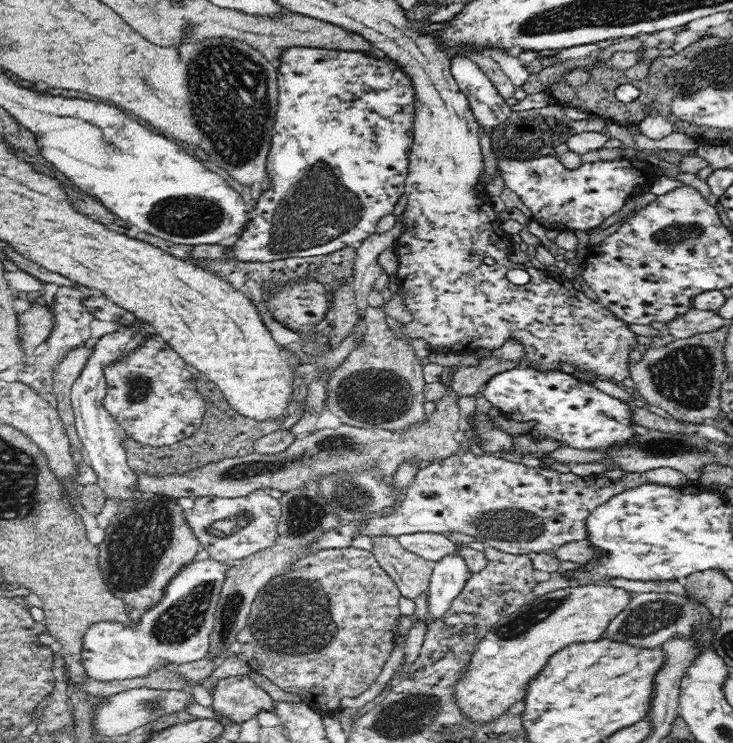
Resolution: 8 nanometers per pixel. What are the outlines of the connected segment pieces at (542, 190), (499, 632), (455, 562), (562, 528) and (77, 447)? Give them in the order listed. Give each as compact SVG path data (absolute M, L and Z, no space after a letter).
M496 145L498 170L505 186L514 191L524 206L532 211L532 220L554 233L560 231L588 230L600 225L620 211L626 199L633 198L642 188L660 177L655 174L658 165L635 157L622 157L617 161L582 163L576 170L566 168L556 155L540 156L530 162L511 158Z
M609 585L596 586L568 586L554 592L549 592L531 602L523 604L510 614L500 618L496 624L486 631L486 634L479 640L473 652L468 672L460 676L460 682L454 686L453 697L459 710L472 721L472 723L492 723L512 708L516 702L524 699L528 692L528 684L540 670L548 664L548 660L555 652L566 648L569 644L578 642L592 642L600 640L602 633L606 630L608 623L626 608L630 599L634 596L622 588Z
M447 554L434 563L427 591L429 613L424 620L427 624L440 618L450 608L469 576L469 568L462 555Z
M471 452L464 453L462 456L452 455L447 457L446 459L442 459L440 461L435 461L429 466L420 469L415 476L414 485L408 487L404 490L404 495L402 499L398 502L398 507L396 511L390 516L372 516L365 523L362 524L340 524L338 527L333 528L332 530L323 532L315 541L312 541L309 546L311 546L312 552L320 551L320 550L328 550L328 548L348 548L351 546L352 540L354 540L354 536L358 536L358 534L362 534L362 536L396 536L421 533L421 532L432 532L432 533L442 533L447 534L454 532L462 532L464 534L469 534L476 538L476 540L483 542L485 546L497 548L502 552L507 552L514 555L533 555L539 552L547 552L547 550L554 550L555 548L560 548L560 546L564 546L567 542L574 542L580 539L584 540L587 538L587 530L586 530L586 517L601 504L604 504L607 500L610 500L613 496L616 496L619 492L623 490L634 488L638 486L642 486L642 484L660 484L666 487L672 488L683 488L686 484L688 478L679 470L674 468L656 468L654 470L648 470L648 472L626 472L625 477L617 480L609 479L603 475L590 475L580 477L574 473L560 473L558 471L554 471L553 469L547 468L545 466L539 466L535 468L528 468L523 463L514 463L512 461L508 461L506 459L494 457L494 455L482 455L482 454L474 454Z
M84 344L71 348L58 363L57 371L53 376L53 398L65 433L68 435L71 449L74 452L84 453L83 444L77 435L75 416L71 405L71 388L74 381L80 376L86 366L93 349Z

